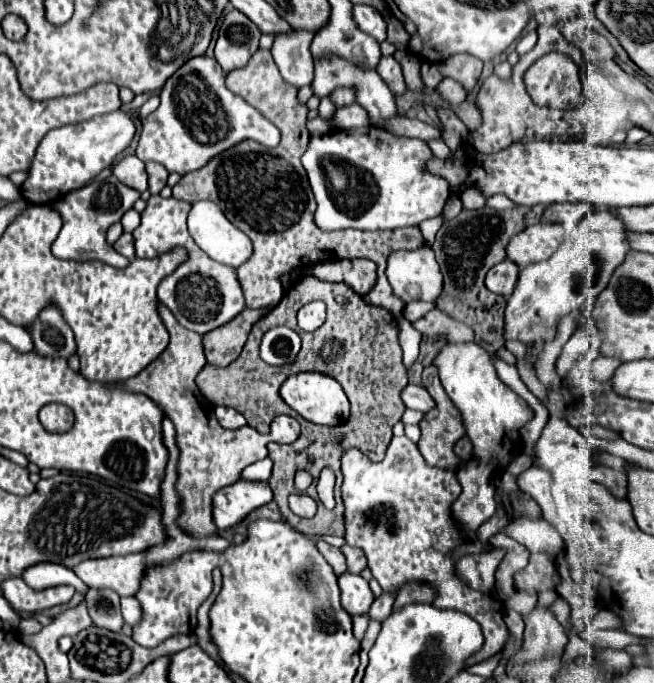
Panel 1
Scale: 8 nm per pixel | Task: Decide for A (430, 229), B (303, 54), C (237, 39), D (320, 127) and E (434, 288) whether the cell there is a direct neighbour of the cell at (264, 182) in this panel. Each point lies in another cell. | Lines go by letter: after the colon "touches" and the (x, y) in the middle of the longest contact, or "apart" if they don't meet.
A: touches (421, 234)
B: touches (280, 72)
C: touches (246, 64)
D: touches (308, 129)
E: touches (386, 276)

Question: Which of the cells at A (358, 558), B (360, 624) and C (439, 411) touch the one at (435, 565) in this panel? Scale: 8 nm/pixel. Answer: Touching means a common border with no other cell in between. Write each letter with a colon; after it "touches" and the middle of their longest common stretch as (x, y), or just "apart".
A: touches (360, 549)
B: apart
C: touches (431, 465)

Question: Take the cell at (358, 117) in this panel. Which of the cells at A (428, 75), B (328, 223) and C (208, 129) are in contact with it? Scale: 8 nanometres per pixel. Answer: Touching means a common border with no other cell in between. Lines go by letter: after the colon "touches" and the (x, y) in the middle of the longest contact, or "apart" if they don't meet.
A: apart
B: touches (351, 127)
C: apart

